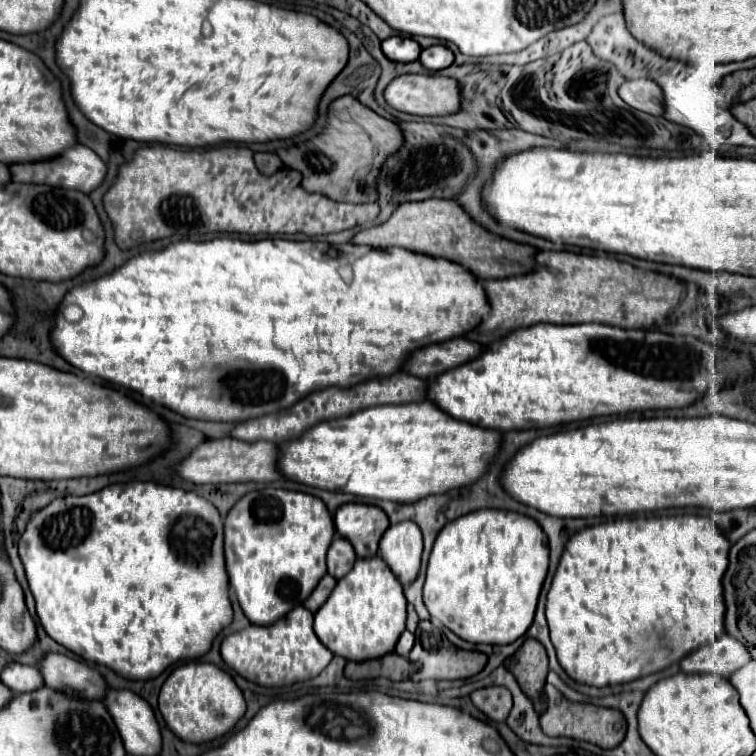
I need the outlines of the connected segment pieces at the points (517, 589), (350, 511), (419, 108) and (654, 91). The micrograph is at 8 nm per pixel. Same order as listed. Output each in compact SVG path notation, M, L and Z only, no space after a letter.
M478 509L438 533L426 571L424 603L434 619L464 641L508 645L532 625L548 565L548 537L532 517Z
M346 503L336 511L334 525L344 539L350 539L360 559L378 553L378 541L388 529L386 513L376 505Z
M400 75L386 87L386 101L404 113L412 115L452 115L460 111L462 89L458 79L442 75Z
M632 79L620 87L620 95L630 107L650 113L650 115L664 115L664 95L658 83L652 79Z

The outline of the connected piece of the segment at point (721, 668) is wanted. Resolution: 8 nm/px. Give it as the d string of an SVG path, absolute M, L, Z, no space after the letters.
M722 633L714 643L696 649L680 661L684 673L714 673L720 677L730 677L736 669L750 661L750 653L732 635Z

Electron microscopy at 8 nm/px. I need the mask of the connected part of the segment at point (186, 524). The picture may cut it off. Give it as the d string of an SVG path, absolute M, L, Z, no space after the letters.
M116 483L108 485L96 493L82 495L82 497L62 497L54 499L48 507L34 513L22 539L20 539L20 557L26 569L26 577L30 583L30 591L36 599L36 613L40 623L44 625L46 633L66 649L74 651L76 655L84 657L86 661L106 665L112 671L120 673L126 679L154 679L166 671L166 667L184 661L184 659L198 659L210 651L216 635L232 623L234 611L230 603L230 583L226 573L224 561L224 521L218 509L206 501L204 497L176 489L164 487L158 483Z

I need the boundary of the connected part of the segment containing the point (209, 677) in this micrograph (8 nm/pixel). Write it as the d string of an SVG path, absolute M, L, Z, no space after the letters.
M190 661L174 669L172 675L162 685L158 697L158 709L174 735L178 735L186 743L198 745L214 741L226 735L230 729L234 729L234 725L246 713L246 703L242 691L226 671L218 669L212 663Z

